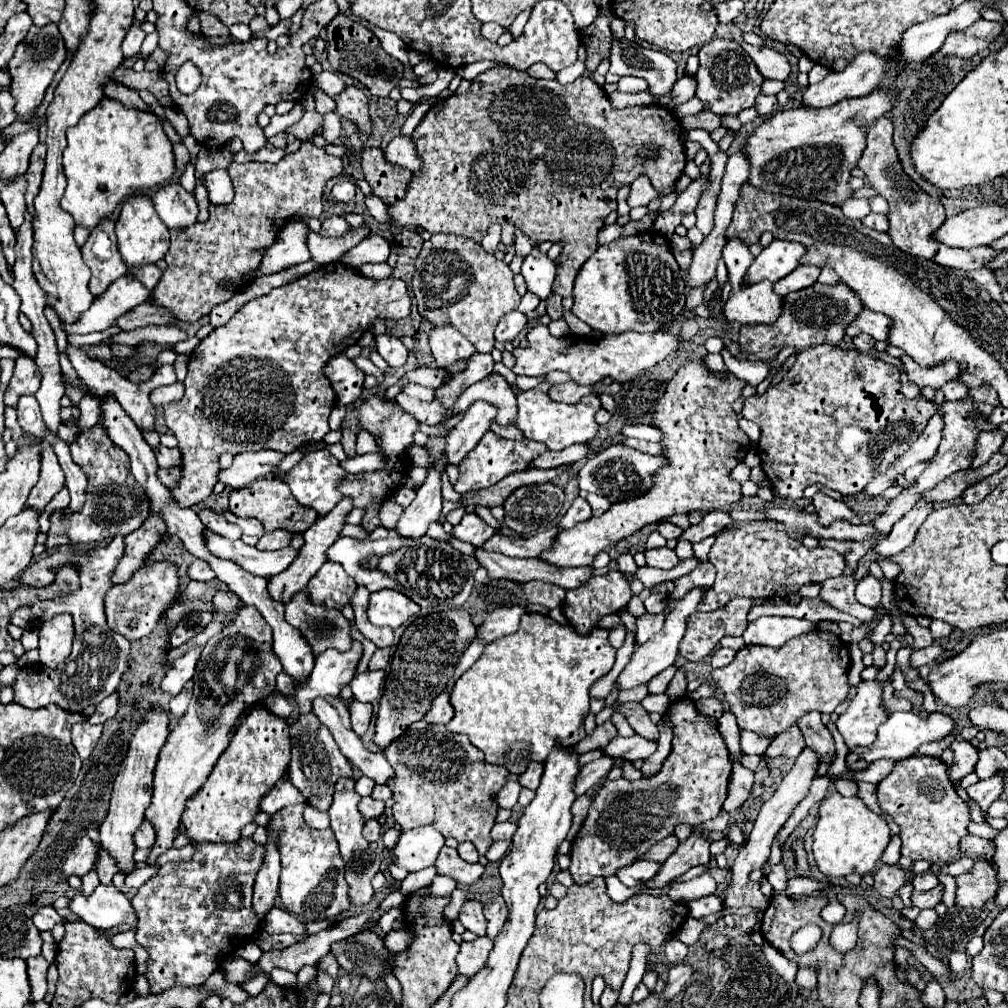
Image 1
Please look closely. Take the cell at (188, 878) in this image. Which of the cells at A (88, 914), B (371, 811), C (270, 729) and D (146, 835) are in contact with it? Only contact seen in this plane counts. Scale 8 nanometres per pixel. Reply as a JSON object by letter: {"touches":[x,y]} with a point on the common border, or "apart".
{"A":{"touches":[136,913]},"B":"apart","C":{"touches":[218,842]},"D":"apart"}

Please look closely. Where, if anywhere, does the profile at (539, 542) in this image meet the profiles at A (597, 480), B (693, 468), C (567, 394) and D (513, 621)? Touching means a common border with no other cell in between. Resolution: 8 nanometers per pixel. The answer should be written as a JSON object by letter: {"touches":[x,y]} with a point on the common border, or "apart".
{"A":"apart","B":{"touches":[550,546]},"C":"apart","D":"apart"}

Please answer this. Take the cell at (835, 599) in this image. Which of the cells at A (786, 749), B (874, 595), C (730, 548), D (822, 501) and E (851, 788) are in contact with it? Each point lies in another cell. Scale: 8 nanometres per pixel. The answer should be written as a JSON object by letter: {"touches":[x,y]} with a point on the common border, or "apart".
{"A":"apart","B":{"touches":[857,599]},"C":{"touches":[831,577]},"D":"apart","E":"apart"}

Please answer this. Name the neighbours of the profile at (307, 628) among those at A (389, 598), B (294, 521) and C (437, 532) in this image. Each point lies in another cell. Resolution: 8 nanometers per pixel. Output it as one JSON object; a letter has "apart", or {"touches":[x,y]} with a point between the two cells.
{"A":"apart","B":"apart","C":"apart"}

